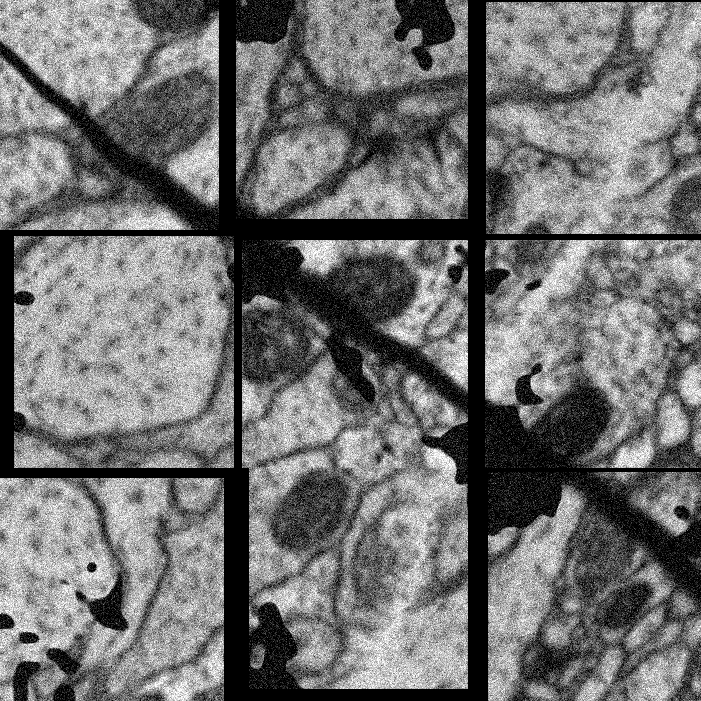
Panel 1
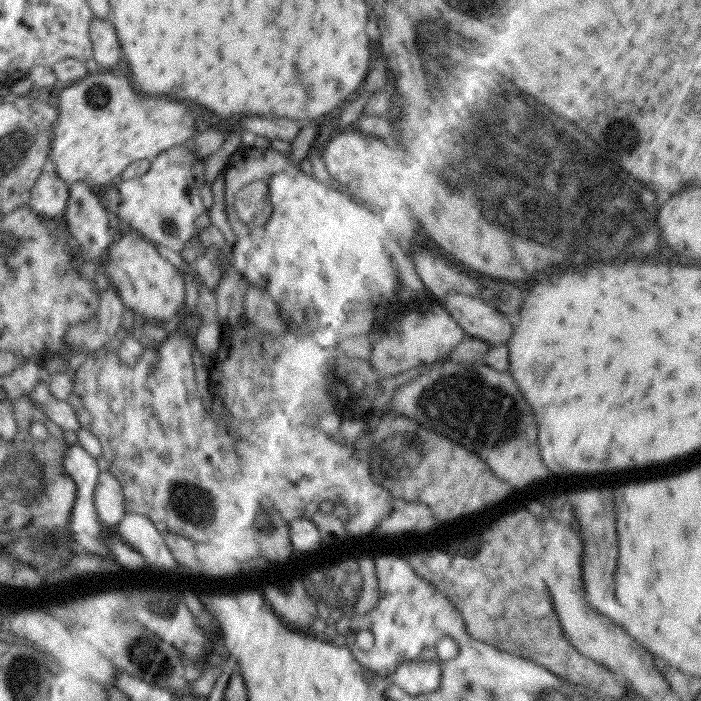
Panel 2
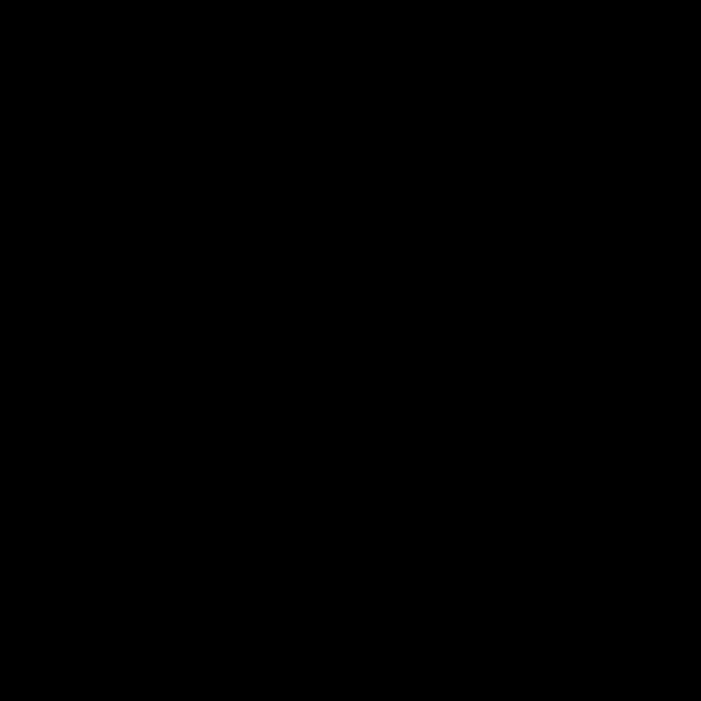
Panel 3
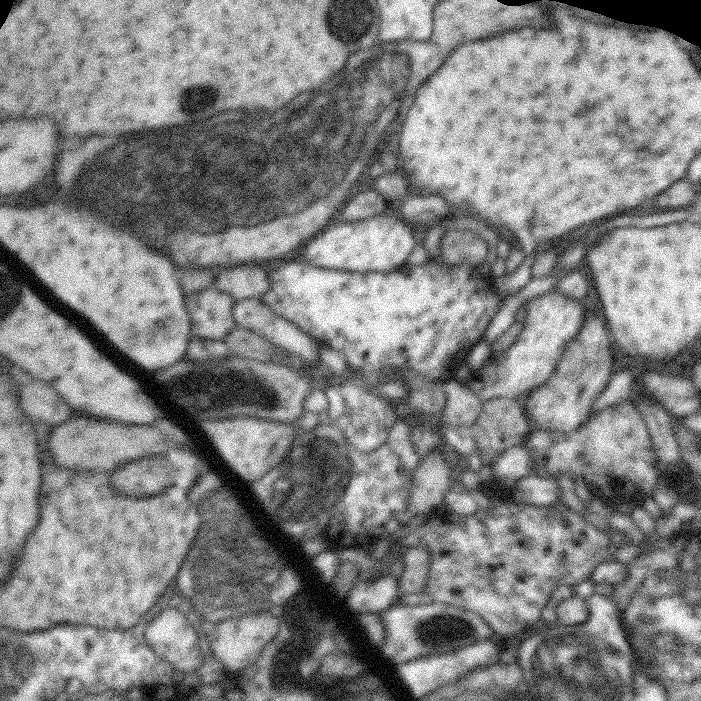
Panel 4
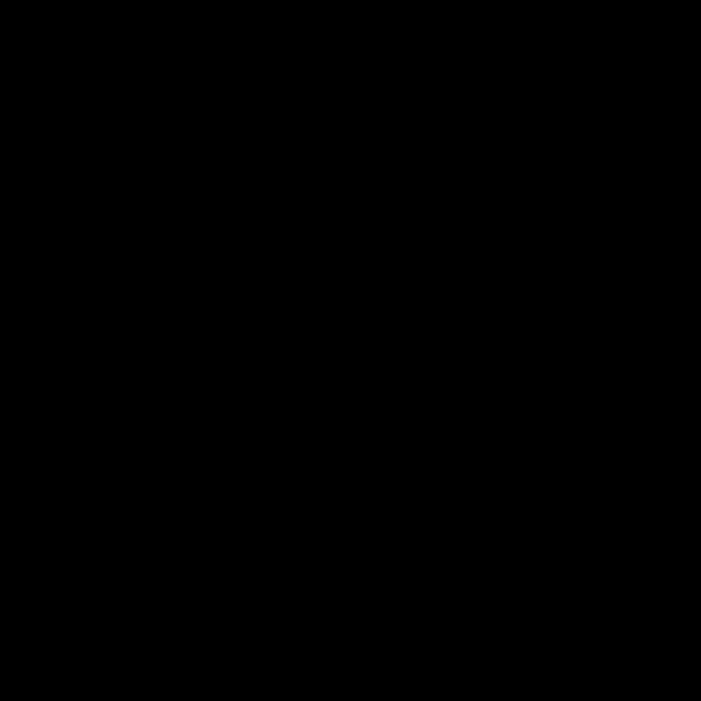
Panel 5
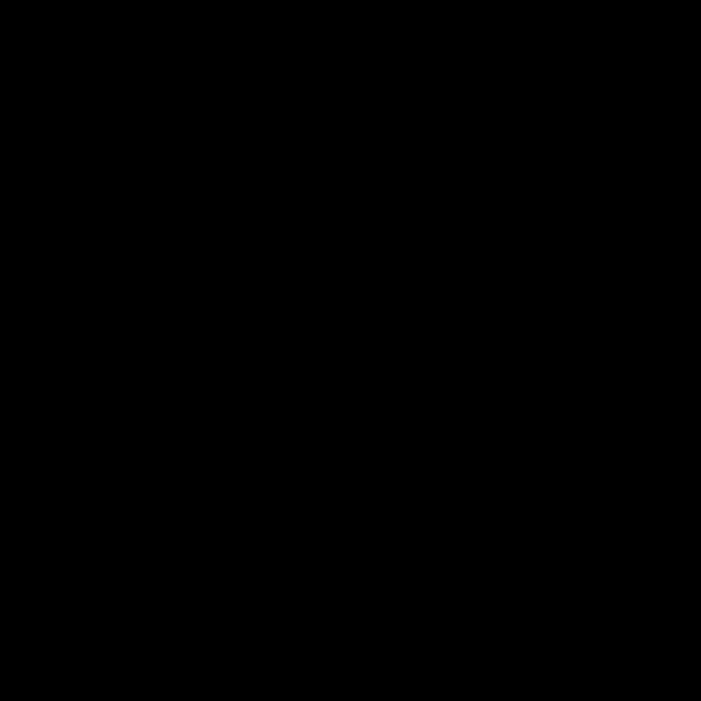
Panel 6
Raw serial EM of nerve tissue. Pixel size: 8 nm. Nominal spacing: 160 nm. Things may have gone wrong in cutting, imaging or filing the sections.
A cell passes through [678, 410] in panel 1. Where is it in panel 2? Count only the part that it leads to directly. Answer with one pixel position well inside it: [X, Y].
[108, 496]

